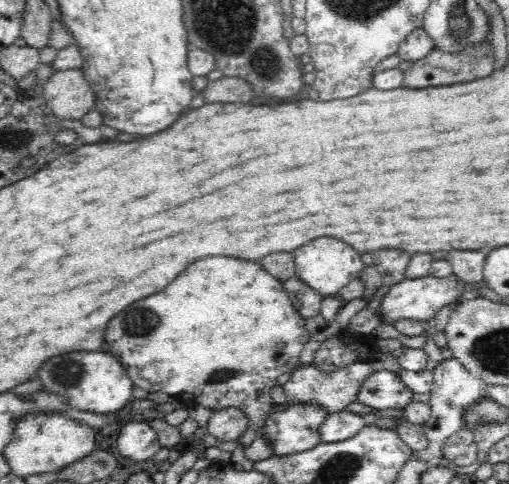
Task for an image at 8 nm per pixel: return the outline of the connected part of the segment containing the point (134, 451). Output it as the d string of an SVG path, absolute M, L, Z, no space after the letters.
M129 421L120 425L117 432L117 450L122 456L135 462L151 460L162 446L157 438L157 432L145 421Z

